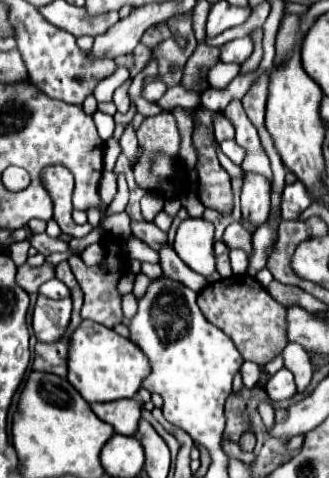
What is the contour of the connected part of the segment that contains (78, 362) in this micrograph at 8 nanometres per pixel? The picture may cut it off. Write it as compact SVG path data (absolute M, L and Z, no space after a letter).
M82 321L70 337L70 353L68 353L68 381L78 389L78 393L88 401L116 401L134 397L142 387L142 381L150 373L150 363L146 355L128 339L120 337L116 331L92 323Z

